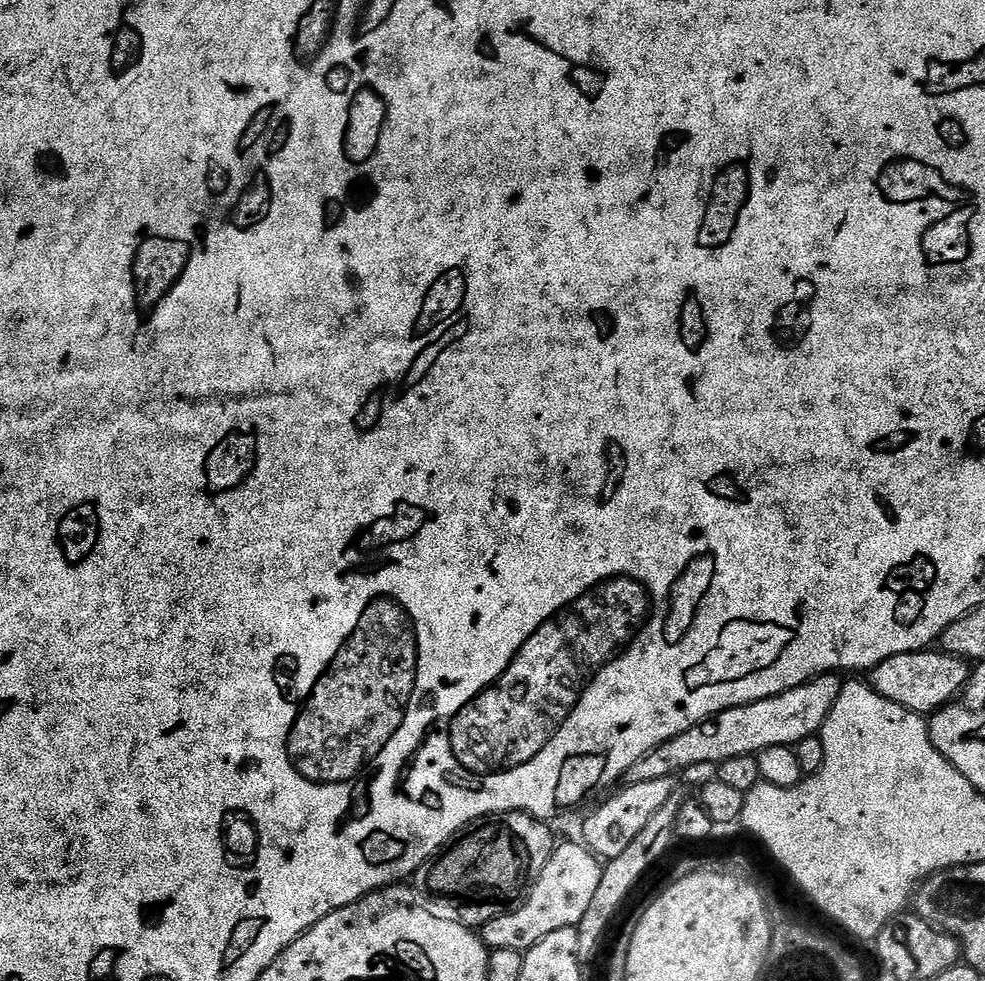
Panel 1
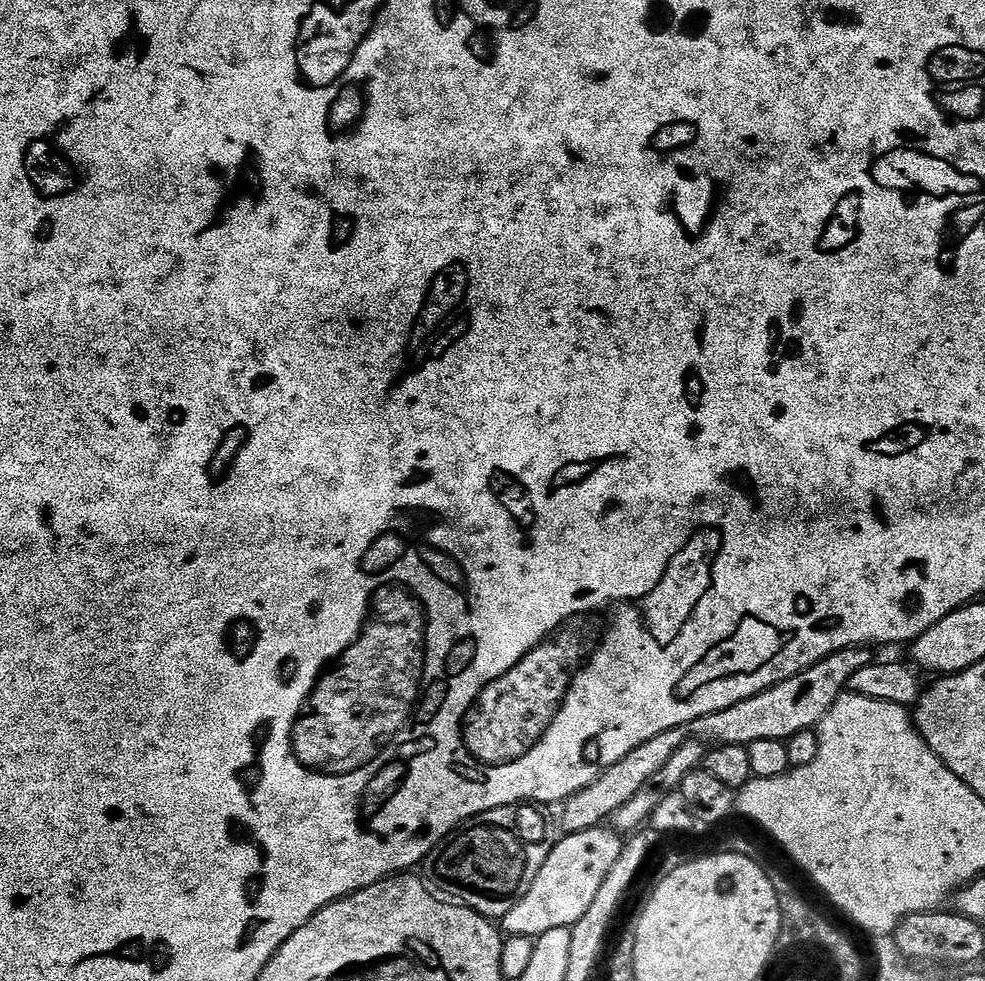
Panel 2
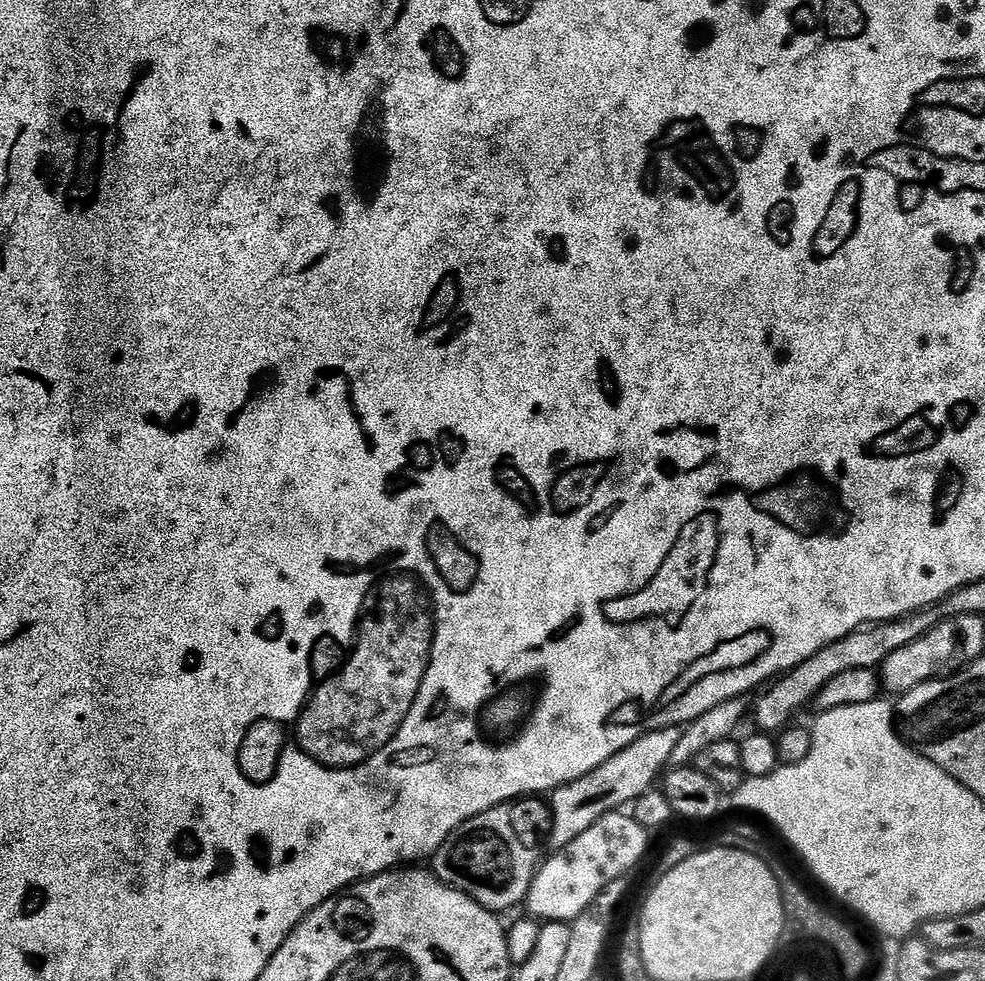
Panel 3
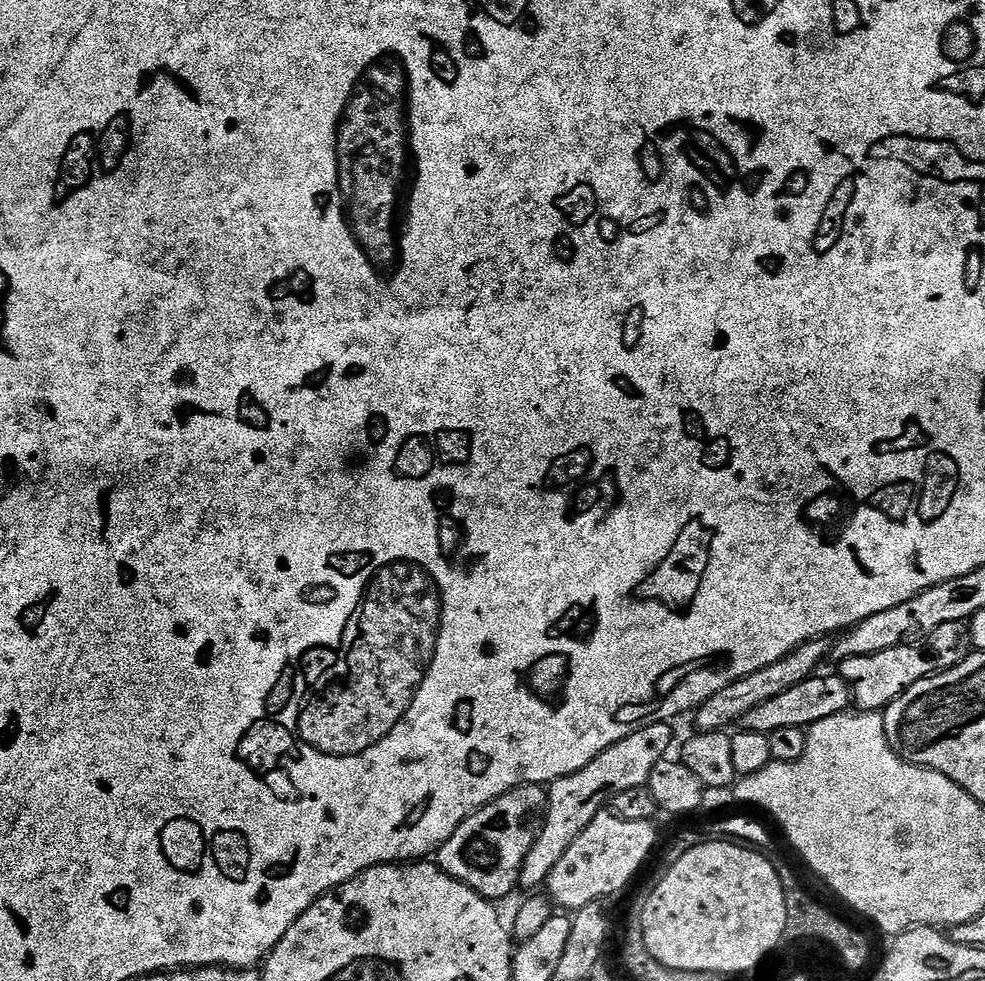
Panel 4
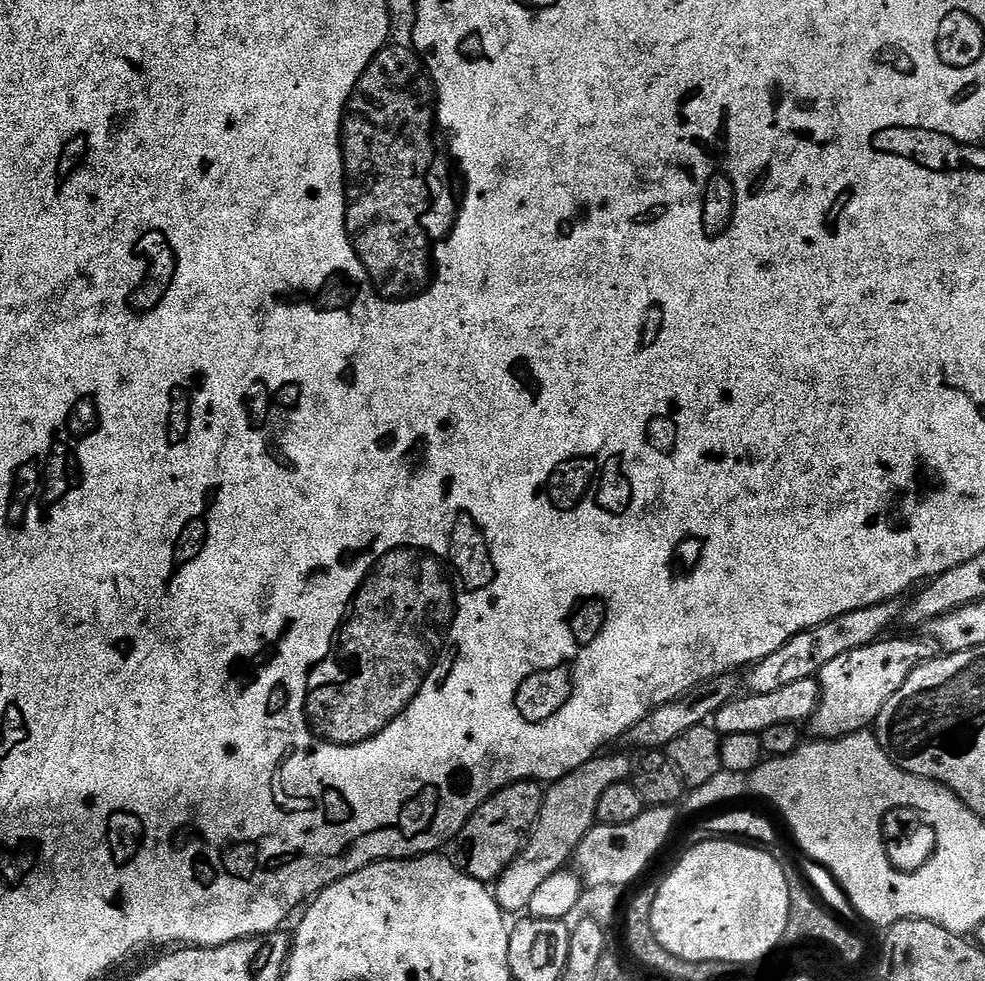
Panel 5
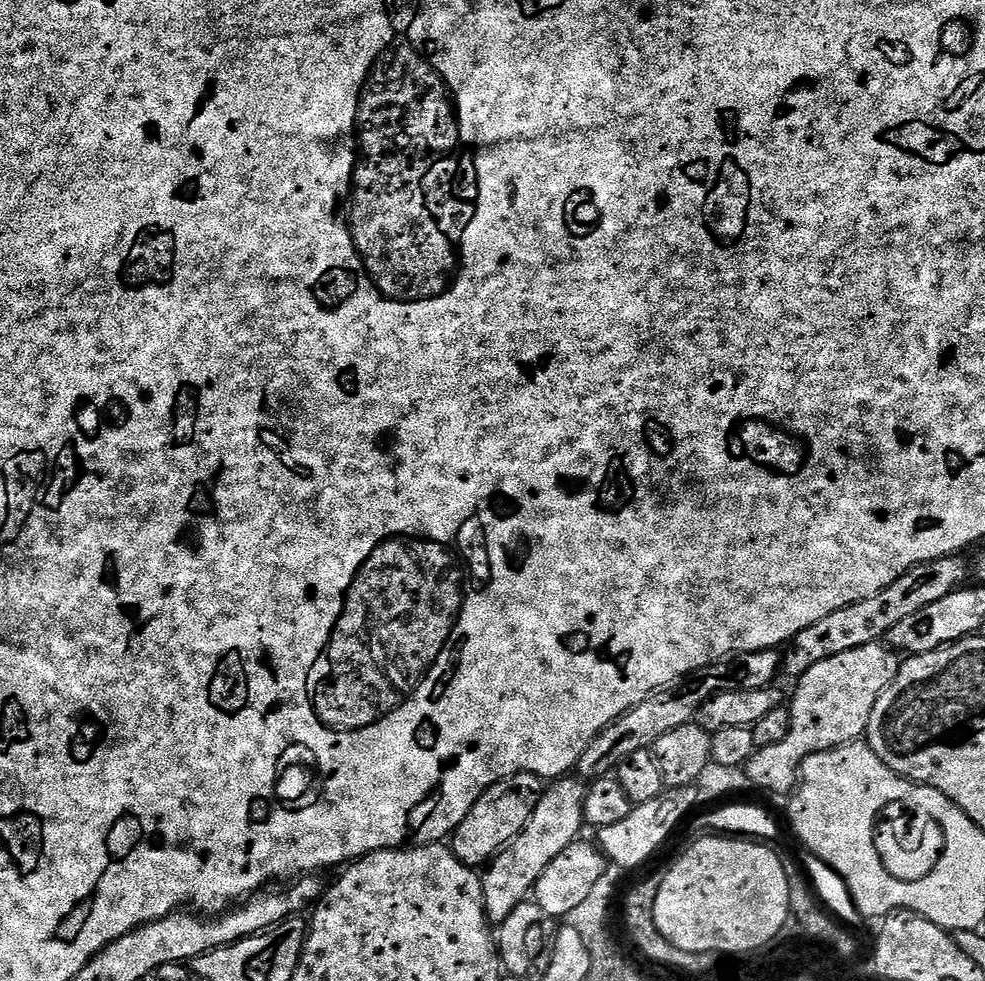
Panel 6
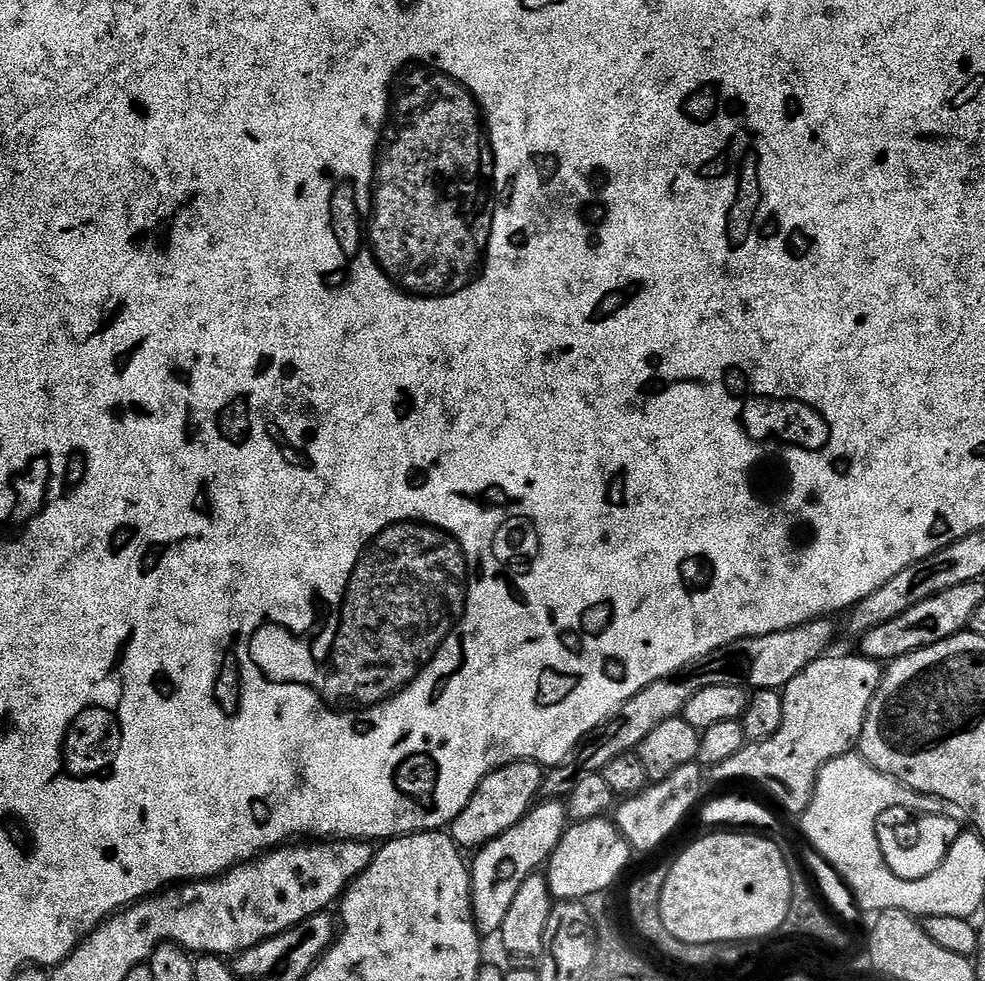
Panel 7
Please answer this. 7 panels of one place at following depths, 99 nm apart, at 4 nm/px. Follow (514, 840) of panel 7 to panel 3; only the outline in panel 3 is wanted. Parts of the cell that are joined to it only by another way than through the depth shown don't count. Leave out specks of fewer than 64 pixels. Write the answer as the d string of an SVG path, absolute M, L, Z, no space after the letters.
M679 727L659 728L648 732L642 738L630 742L630 746L618 750L618 754L614 754L614 758L606 758L606 762L602 762L602 766L590 770L590 774L555 789L550 796L551 847L558 849L570 846L570 842L574 842L574 838L578 838L578 834L590 830L590 826L594 826L594 822L598 822L598 818L623 809L635 802L642 794L653 791L655 784L652 783L655 780L657 783L665 769L672 764L674 746L678 746L680 734Z

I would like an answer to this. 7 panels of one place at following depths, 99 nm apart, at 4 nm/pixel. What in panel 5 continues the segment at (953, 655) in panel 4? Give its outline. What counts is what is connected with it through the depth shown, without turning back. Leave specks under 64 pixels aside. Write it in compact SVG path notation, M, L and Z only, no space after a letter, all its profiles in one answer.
M881 638L862 646L858 650L850 650L850 654L841 654L839 658L834 658L834 662L826 662L822 666L818 677L820 682L820 701L818 710L813 714L810 727L812 736L821 740L837 740L843 736L849 736L855 732L862 732L871 729L876 723L878 714L882 714L882 706L902 690L902 682L910 678L910 674L919 664L924 664L928 660L934 660L941 655L940 645L933 640L921 638L921 640L888 640Z

